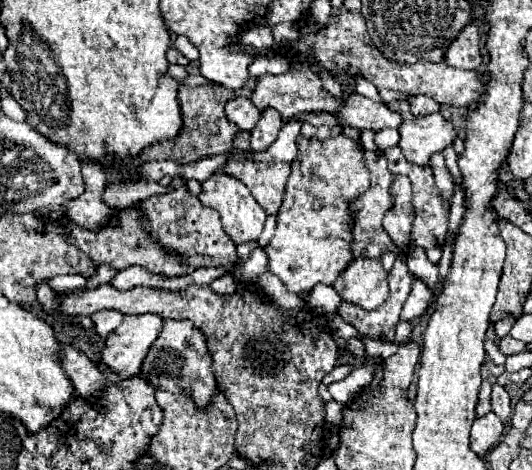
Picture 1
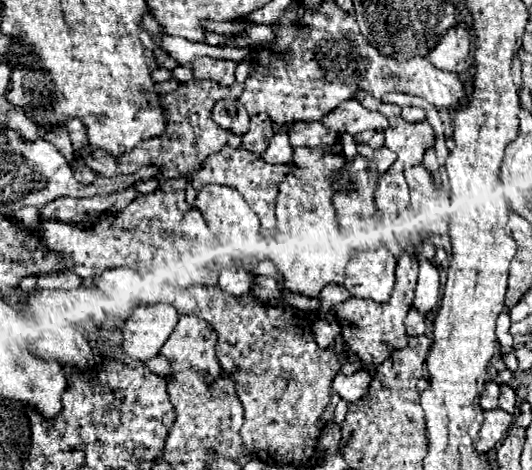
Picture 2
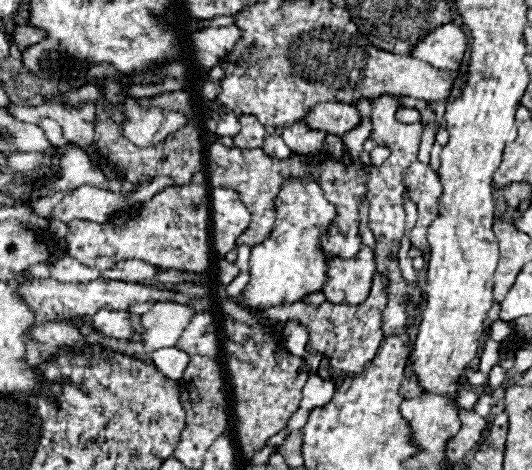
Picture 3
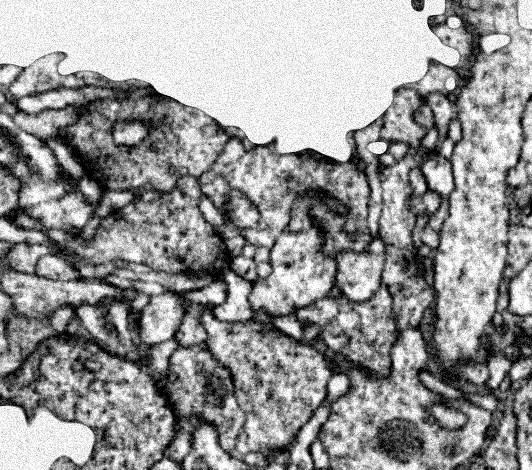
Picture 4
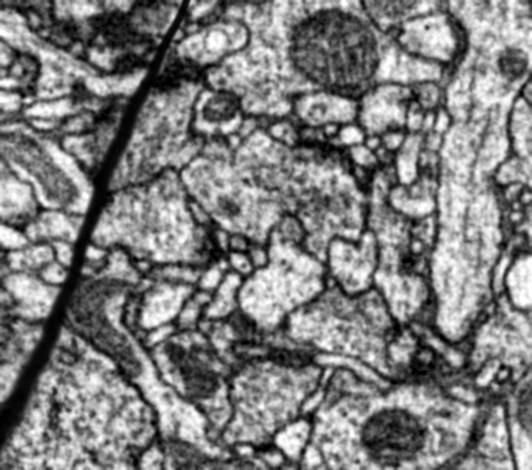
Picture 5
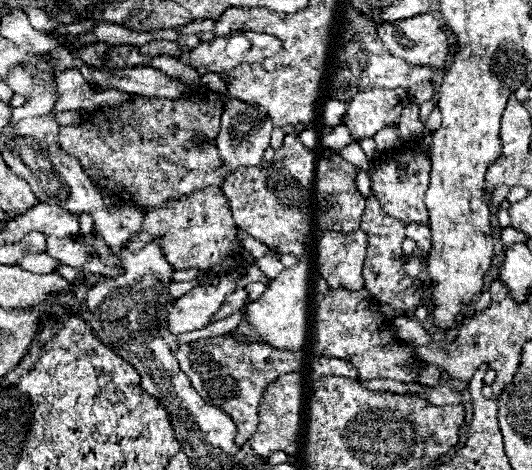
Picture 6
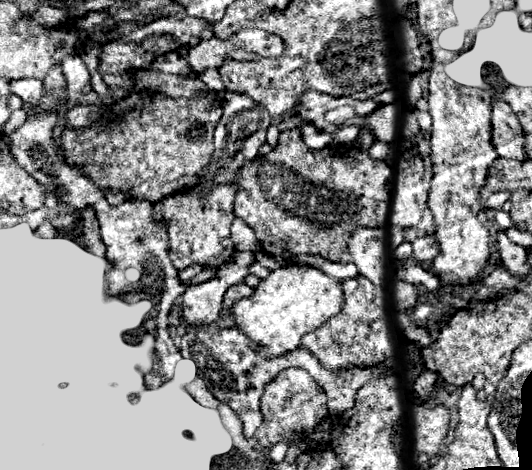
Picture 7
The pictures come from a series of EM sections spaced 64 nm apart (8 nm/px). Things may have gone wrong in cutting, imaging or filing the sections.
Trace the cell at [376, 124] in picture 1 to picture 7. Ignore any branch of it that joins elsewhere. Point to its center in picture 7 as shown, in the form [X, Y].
[331, 115]

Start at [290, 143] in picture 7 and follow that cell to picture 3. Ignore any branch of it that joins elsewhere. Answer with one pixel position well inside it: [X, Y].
[255, 177]

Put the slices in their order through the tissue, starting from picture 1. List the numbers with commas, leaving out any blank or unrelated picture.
1, 2, 3, 4, 5, 6, 7

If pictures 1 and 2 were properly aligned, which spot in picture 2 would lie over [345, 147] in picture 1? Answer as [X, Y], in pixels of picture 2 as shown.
[336, 150]

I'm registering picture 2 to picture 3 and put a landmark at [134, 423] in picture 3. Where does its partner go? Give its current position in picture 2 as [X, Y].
[127, 422]

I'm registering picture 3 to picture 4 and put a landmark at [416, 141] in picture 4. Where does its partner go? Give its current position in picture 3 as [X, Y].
[401, 143]

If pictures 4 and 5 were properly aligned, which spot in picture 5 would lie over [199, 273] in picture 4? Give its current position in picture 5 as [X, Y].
[189, 268]

